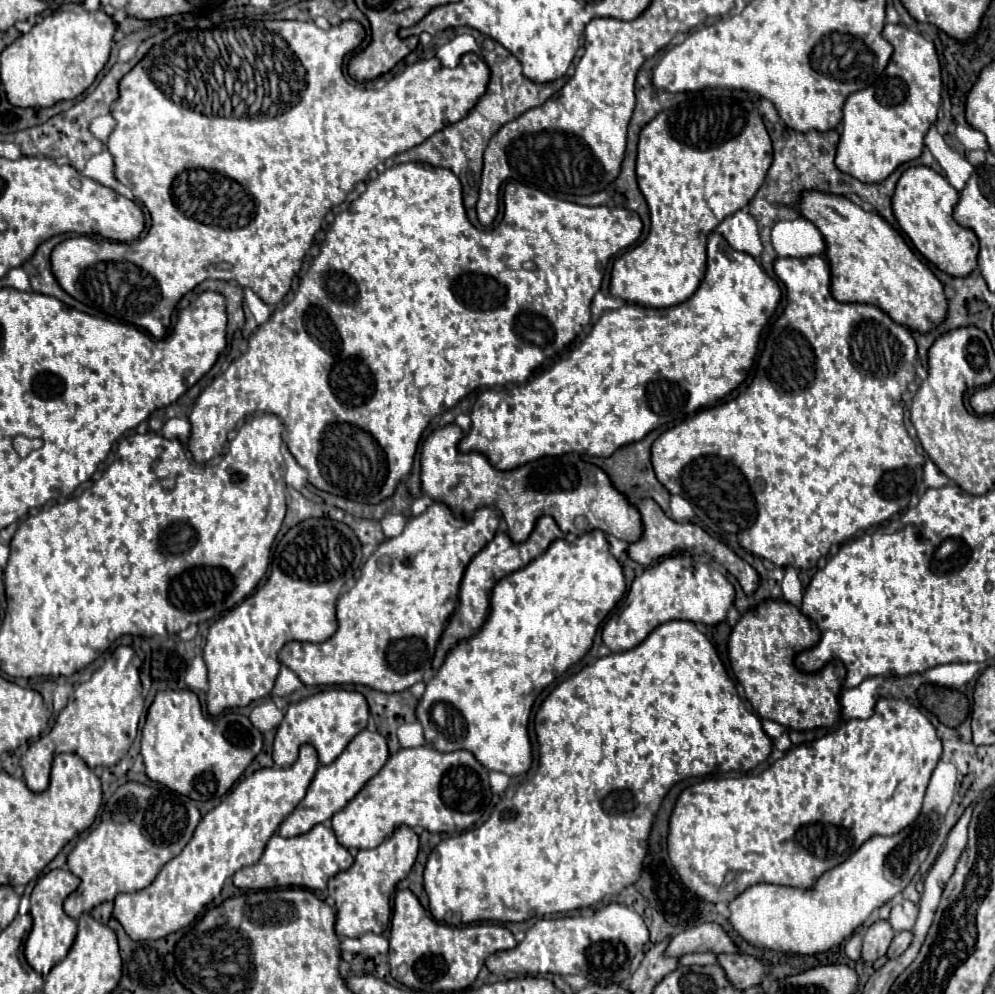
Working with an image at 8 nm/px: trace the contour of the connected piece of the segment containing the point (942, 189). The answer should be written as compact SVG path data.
M926 165L908 167L896 183L896 193L892 197L892 211L910 237L914 247L940 271L954 277L966 277L976 269L978 259L978 237L972 229L966 229L954 219L954 205L960 193L948 183L946 177L936 173Z

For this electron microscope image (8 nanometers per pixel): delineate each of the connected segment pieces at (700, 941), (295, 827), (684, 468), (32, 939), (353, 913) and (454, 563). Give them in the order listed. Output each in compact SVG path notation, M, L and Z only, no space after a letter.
M702 923L674 935L666 953L672 957L682 957L686 953L698 953L698 951L740 953L740 947L732 941L732 937L724 931L722 925Z
M364 729L362 733L358 733L348 743L348 747L342 751L342 755L334 763L318 767L318 771L316 771L316 775L314 775L308 791L306 791L306 797L282 821L280 835L282 837L302 835L302 833L310 831L314 825L324 823L334 813L338 813L340 809L344 809L348 805L348 801L366 785L366 781L370 777L374 777L382 769L382 765L386 763L386 759L388 759L388 745L386 745L386 739L378 731Z
M820 257L806 259L776 259L774 273L786 287L786 311L772 323L772 327L764 333L762 351L756 361L754 377L750 385L732 401L720 403L716 407L702 409L682 421L680 425L664 431L652 443L652 467L658 481L674 495L684 497L694 505L696 515L708 527L708 533L724 543L734 543L734 539L762 559L770 559L778 567L796 567L796 569L812 569L818 561L830 551L832 545L844 543L854 537L856 531L866 529L870 525L882 523L890 519L900 509L908 507L912 497L920 491L924 493L922 483L922 467L924 457L916 453L916 445L910 439L904 427L904 409L902 409L902 393L908 389L908 383L914 381L914 359L916 359L916 341L910 331L898 323L894 323L882 309L866 303L838 303L830 295L830 269L828 263Z
M52 869L44 877L38 879L32 895L30 895L30 915L32 915L32 931L24 943L24 955L28 965L40 973L42 977L48 975L48 971L60 963L68 949L74 943L76 937L76 921L68 917L62 909L62 901L80 885L78 877L74 877L68 869Z
M400 825L378 847L358 851L354 865L328 881L328 891L336 905L334 929L338 937L362 937L364 933L380 935L386 929L390 919L390 895L394 893L396 883L410 873L416 855L418 835L408 825Z
M442 503L428 505L422 515L406 523L398 537L384 539L378 545L364 563L356 585L338 597L338 631L322 643L286 643L278 653L280 663L290 667L304 685L366 685L384 693L410 689L430 669L438 637L458 605L458 589L466 565L494 539L498 523L500 515L494 507L480 507L470 515L458 517Z

